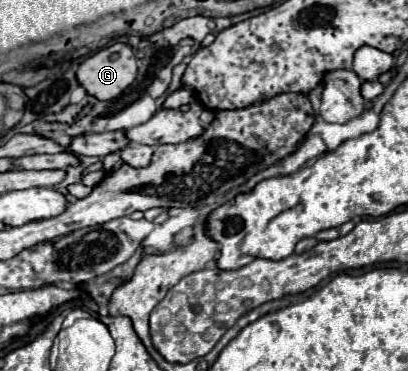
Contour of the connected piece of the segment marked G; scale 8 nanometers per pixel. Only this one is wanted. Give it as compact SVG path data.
M114 42L78 66L78 82L88 94L98 100L112 100L120 96L136 78L138 66L132 48L124 42Z

